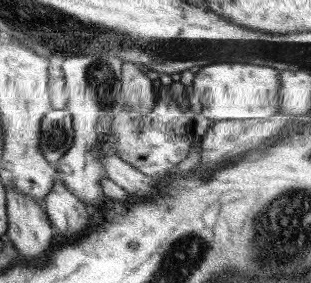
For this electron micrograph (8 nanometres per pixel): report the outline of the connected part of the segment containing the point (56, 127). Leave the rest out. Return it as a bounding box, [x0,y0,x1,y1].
[39,109,74,164]

